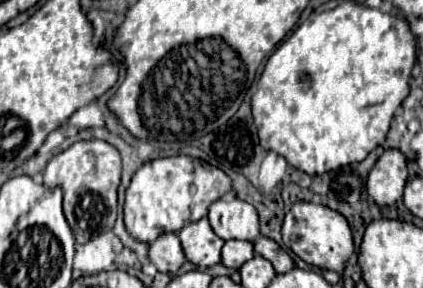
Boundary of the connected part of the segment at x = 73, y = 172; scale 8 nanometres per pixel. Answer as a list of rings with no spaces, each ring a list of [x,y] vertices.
[[[77,141],[63,153],[55,155],[45,169],[47,187],[63,189],[63,213],[77,243],[93,235],[111,231],[117,219],[117,189],[121,185],[121,156],[105,141]]]

